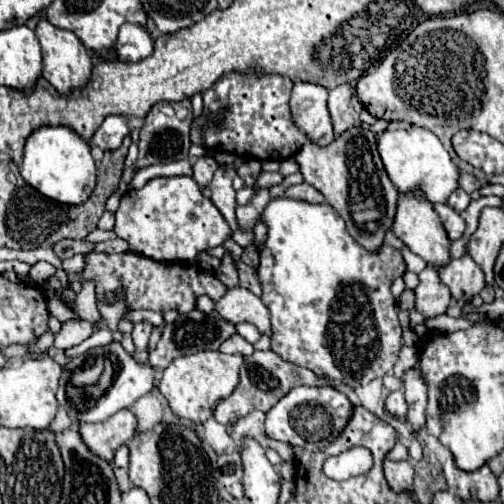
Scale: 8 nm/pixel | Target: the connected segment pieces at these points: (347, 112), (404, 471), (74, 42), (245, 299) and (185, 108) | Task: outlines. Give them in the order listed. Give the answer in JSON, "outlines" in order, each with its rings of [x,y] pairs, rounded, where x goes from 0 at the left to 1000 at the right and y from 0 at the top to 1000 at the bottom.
{"outlines":[[[[690,163],[655,179],[651,218],[663,242],[663,266],[679,266],[683,258],[714,246],[710,226],[694,210],[694,194],[698,194],[698,171]]],[[[762,909],[762,944],[782,972],[817,976],[821,929],[813,917],[786,917],[774,909]]],[[[79,36],[71,52],[71,71],[83,95],[83,155],[91,155],[111,179],[143,179],[143,171],[175,163],[175,139],[183,139],[183,119],[175,115],[171,95],[147,63],[111,56],[91,36]]],[[[468,567],[456,571],[437,595],[425,599],[433,623],[464,643],[476,639],[500,639],[512,647],[520,663],[536,667],[536,631],[532,631],[532,611],[520,603],[520,595],[500,583],[496,575]]],[[[377,198],[357,202],[313,202],[298,214],[286,234],[286,250],[278,258],[278,306],[274,306],[274,333],[302,329],[302,325],[337,325],[361,313],[373,313],[377,294],[377,246],[381,246],[381,210]]]]}

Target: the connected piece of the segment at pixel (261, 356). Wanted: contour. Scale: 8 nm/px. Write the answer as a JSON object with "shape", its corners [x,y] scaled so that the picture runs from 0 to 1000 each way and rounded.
{"shape":[[[508,694],[500,706],[484,710],[484,722],[476,730],[476,758],[452,790],[444,790],[429,802],[425,829],[437,841],[452,841],[452,837],[468,837],[472,829],[488,825],[504,810],[532,817],[563,782],[571,782],[571,774],[579,774],[587,766],[647,766],[647,758],[635,754],[611,730],[579,726],[575,718],[563,718],[552,702],[540,702],[540,694]]]}

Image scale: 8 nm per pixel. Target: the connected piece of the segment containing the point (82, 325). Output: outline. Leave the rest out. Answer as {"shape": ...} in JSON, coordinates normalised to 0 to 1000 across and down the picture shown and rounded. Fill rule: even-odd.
{"shape":[[[163,631],[151,635],[131,635],[123,639],[123,655],[111,663],[107,687],[111,690],[139,690],[151,687],[159,679],[167,679],[171,671],[179,671],[190,655],[202,655],[210,647],[210,635],[194,635],[194,639],[175,639]]]}

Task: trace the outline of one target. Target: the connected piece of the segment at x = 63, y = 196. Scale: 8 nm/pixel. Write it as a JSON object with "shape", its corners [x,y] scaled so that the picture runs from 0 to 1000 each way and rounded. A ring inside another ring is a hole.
{"shape":[[[135,250],[71,254],[52,278],[40,345],[79,385],[127,405],[171,401],[190,369],[190,329],[179,306],[179,290],[155,262]]]}

